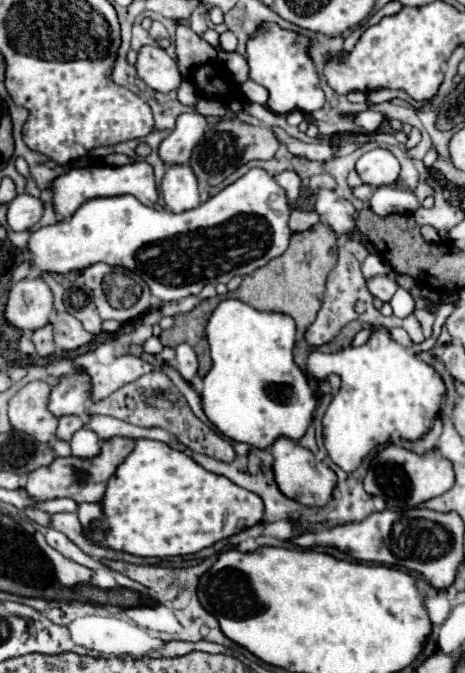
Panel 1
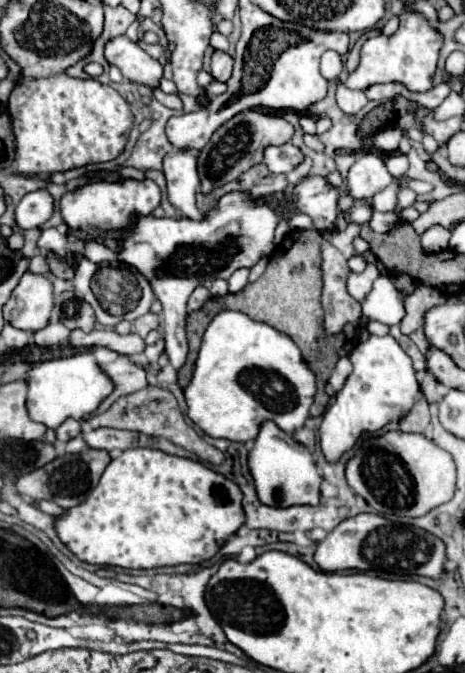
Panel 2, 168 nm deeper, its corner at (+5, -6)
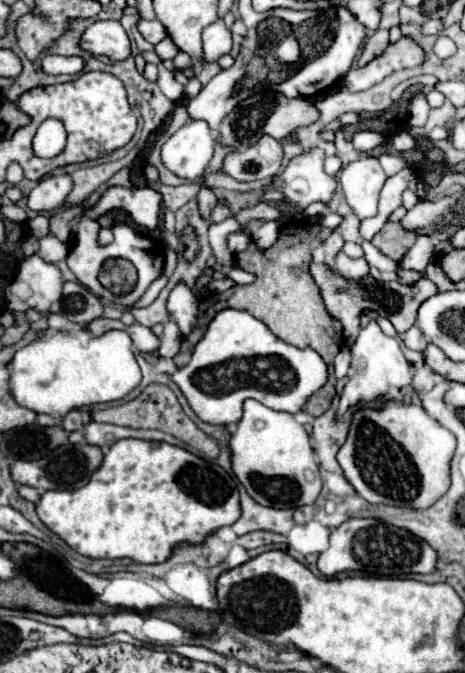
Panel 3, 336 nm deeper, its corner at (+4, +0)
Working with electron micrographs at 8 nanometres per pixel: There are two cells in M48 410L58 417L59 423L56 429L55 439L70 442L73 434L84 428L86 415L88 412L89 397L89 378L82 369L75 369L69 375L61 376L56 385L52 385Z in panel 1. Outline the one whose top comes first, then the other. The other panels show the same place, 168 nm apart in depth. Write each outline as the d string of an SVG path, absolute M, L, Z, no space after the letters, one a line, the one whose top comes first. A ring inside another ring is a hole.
M75 369L69 375L61 376L56 385L52 385L48 410L61 418L66 415L86 418L88 412L89 378L82 369Z
M66 415L59 418L58 428L56 429L55 439L70 442L73 434L84 428L86 418L81 416Z

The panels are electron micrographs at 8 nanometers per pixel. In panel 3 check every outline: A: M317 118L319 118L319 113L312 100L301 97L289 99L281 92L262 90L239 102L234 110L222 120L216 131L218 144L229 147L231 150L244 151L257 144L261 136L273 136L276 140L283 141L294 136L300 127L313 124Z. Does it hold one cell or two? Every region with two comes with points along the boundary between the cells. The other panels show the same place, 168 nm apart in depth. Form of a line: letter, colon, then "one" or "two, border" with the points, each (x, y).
A: one

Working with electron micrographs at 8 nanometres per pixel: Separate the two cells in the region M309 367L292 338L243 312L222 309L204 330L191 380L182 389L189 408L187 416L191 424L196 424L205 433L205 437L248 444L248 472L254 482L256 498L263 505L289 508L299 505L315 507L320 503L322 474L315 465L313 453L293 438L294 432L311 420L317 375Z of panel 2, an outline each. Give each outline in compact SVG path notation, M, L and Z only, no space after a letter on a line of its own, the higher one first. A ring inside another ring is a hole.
M222 309L204 330L191 380L182 389L189 408L187 416L191 424L196 424L205 437L210 438L249 444L255 440L259 425L265 420L273 420L283 432L293 435L311 420L310 409L317 392L317 375L309 367L292 338L269 324L249 318L243 312Z
M273 420L261 422L255 440L248 444L248 472L254 482L256 498L270 507L317 506L321 498L322 474L315 463L313 453L297 442L293 435L283 432Z

